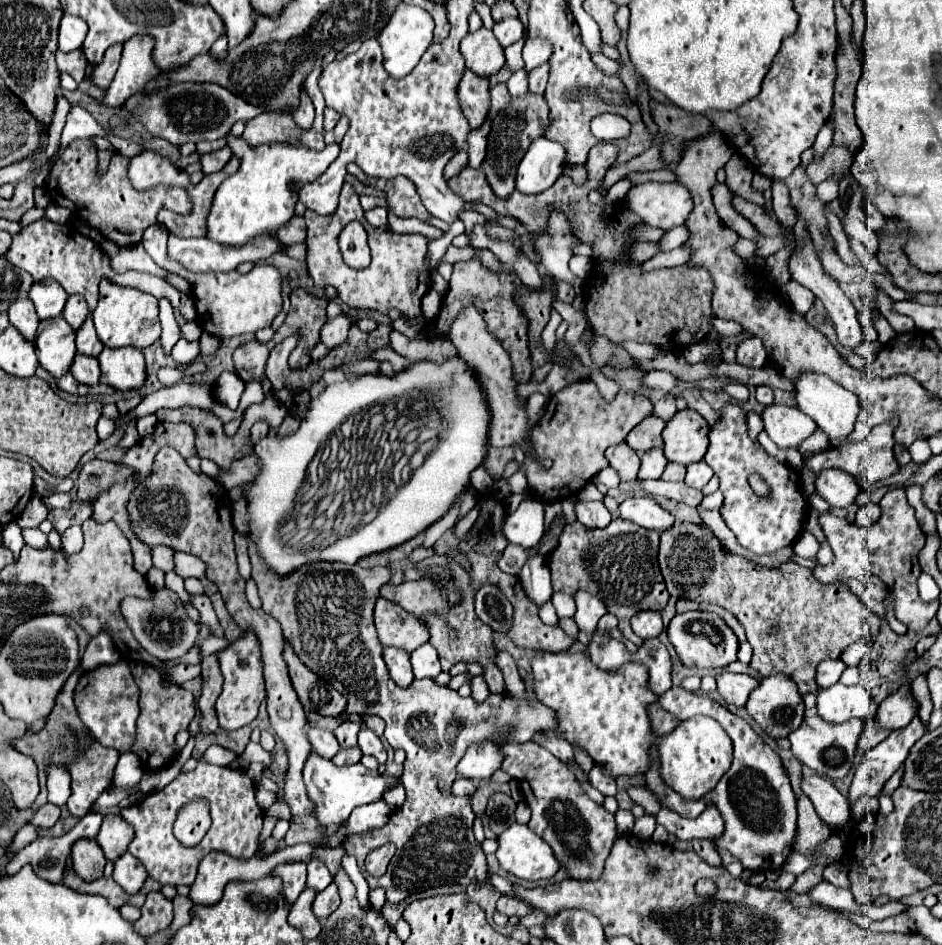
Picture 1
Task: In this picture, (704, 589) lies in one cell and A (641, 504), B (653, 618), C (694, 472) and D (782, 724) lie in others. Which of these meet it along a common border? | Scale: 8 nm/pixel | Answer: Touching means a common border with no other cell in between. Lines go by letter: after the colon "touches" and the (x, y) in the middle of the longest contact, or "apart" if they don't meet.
A: touches (669, 527)
B: apart
C: apart
D: touches (789, 677)

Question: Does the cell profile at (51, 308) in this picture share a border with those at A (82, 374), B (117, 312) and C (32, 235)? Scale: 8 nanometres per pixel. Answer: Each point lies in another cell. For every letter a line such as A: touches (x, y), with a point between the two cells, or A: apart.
A: apart
B: apart
C: touches (57, 283)

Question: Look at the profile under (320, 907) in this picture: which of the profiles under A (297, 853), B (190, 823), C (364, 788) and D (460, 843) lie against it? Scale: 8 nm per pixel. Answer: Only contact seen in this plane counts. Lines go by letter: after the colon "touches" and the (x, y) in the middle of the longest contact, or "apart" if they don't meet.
A: apart
B: apart
C: apart
D: apart

